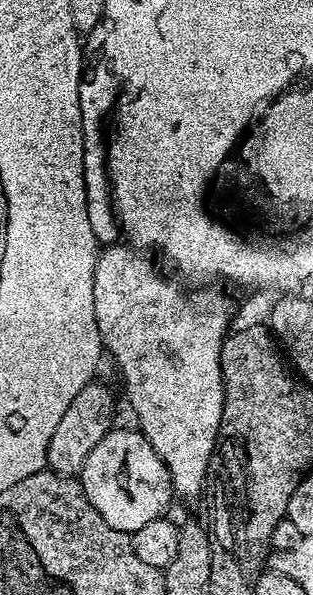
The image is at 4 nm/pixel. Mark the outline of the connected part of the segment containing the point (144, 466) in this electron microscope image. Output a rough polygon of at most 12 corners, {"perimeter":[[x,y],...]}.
{"perimeter":[[138,428],[89,451],[83,490],[130,535],[167,513],[172,470]]}

